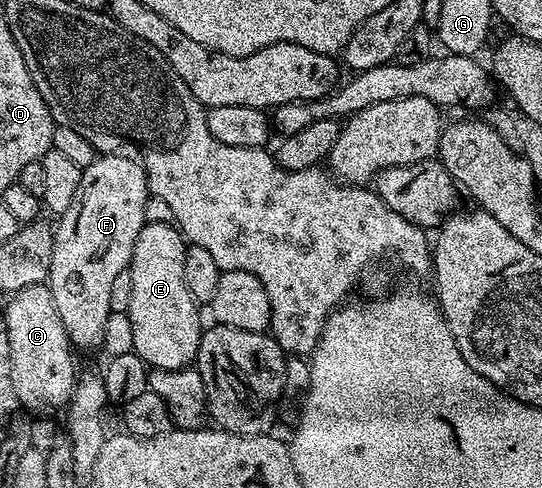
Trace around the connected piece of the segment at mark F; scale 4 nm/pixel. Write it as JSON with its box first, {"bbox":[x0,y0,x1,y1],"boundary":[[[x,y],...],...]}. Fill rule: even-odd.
{"bbox":[47,154,149,351],"boundary":[[[102,154],[90,166],[82,169],[79,192],[75,192],[71,208],[67,208],[67,212],[56,219],[47,285],[53,297],[55,312],[59,312],[59,320],[63,320],[63,328],[70,343],[78,351],[97,350],[102,345],[104,325],[111,311],[111,287],[119,277],[119,272],[129,269],[129,262],[135,252],[135,240],[139,240],[139,232],[146,223],[144,209],[147,208],[149,198],[149,181],[136,157]]]}

